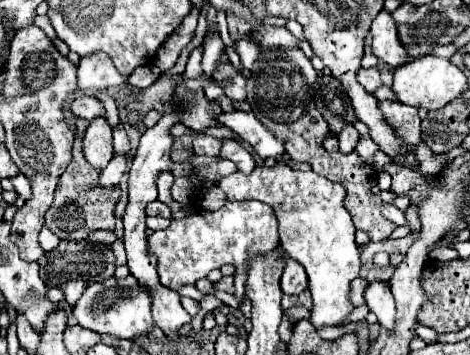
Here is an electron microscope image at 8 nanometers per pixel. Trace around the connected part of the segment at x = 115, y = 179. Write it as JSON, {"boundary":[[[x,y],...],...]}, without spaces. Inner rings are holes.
{"boundary":[[[115,154],[115,156],[111,158],[111,162],[107,164],[107,168],[105,168],[105,170],[101,172],[101,176],[99,176],[101,186],[115,186],[115,184],[119,184],[121,176],[125,174],[125,166],[127,166],[127,160],[123,158],[123,154],[121,154],[121,156]]]}

